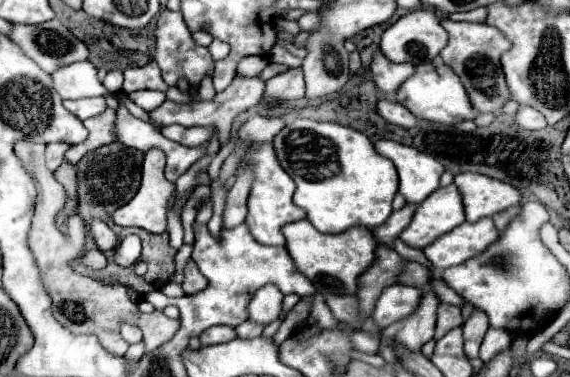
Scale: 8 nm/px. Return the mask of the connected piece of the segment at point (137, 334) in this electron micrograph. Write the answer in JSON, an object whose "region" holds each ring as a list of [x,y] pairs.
{"region":[[[128,323],[120,325],[120,335],[128,343],[138,343],[142,339],[142,331],[138,327],[134,327],[134,325],[128,325]]]}

